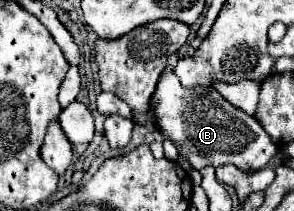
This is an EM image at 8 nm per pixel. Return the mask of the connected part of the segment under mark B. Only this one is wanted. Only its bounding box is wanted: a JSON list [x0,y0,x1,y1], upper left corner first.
[151,73,277,171]

